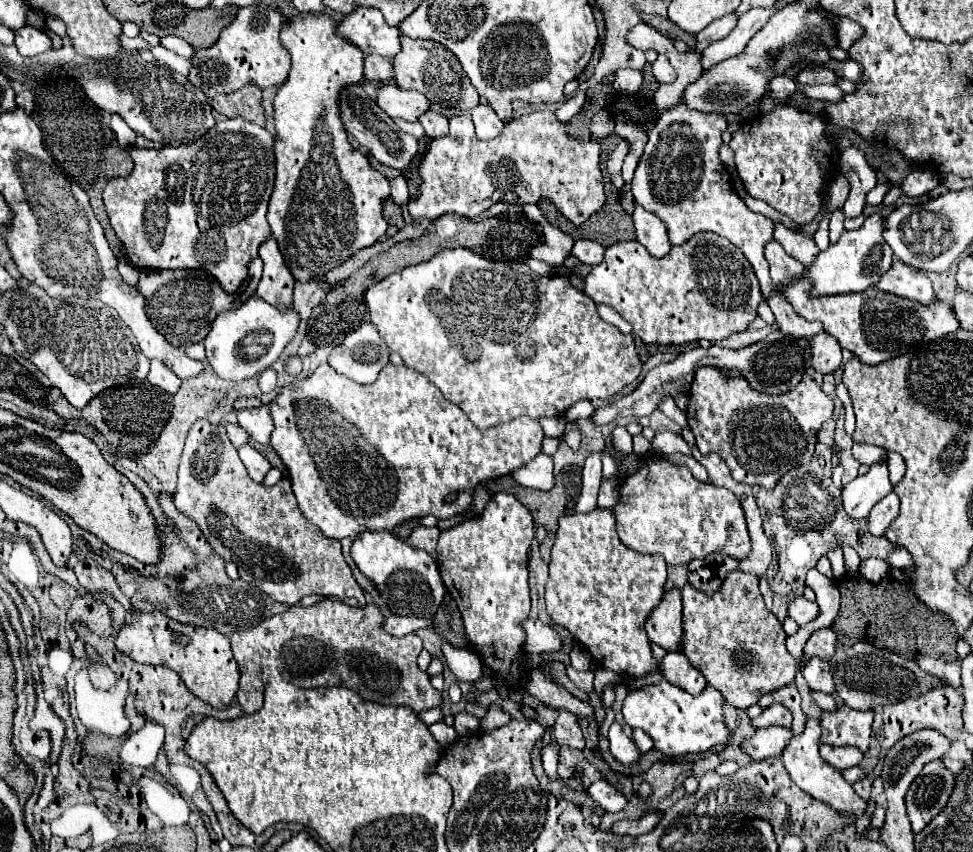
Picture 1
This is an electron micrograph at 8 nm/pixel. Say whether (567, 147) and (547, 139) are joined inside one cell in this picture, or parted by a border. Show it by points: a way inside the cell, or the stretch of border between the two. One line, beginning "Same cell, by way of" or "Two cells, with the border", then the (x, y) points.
Same cell, by way of (557, 144)

